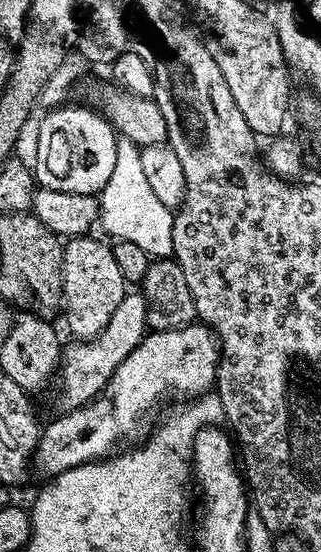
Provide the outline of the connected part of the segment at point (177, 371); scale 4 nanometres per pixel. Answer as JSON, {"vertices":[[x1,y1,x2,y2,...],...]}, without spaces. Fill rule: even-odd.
{"vertices":[[202,324,148,333,115,369,100,397,86,406,60,413,60,418,42,427,33,455,34,473,36,470,39,474,54,476,86,462,97,462,114,455,120,449,119,442,135,444,146,439,156,421,155,409,167,389,184,394,184,399,190,400,208,393,216,385,220,353,215,333]]}

